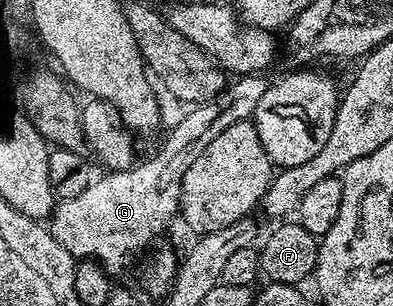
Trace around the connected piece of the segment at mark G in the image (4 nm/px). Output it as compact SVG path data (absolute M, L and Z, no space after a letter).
M261 72L240 75L214 98L190 105L186 109L189 111L170 128L161 147L146 162L138 161L125 170L102 173L102 178L94 177L83 192L60 199L47 222L55 240L59 240L74 259L92 259L113 276L124 266L131 265L133 257L140 250L148 251L149 242L155 241L168 228L169 221L178 217L183 176L199 147L219 136L230 122L252 119L255 104L259 104L263 92L271 85L270 79L265 77Z

